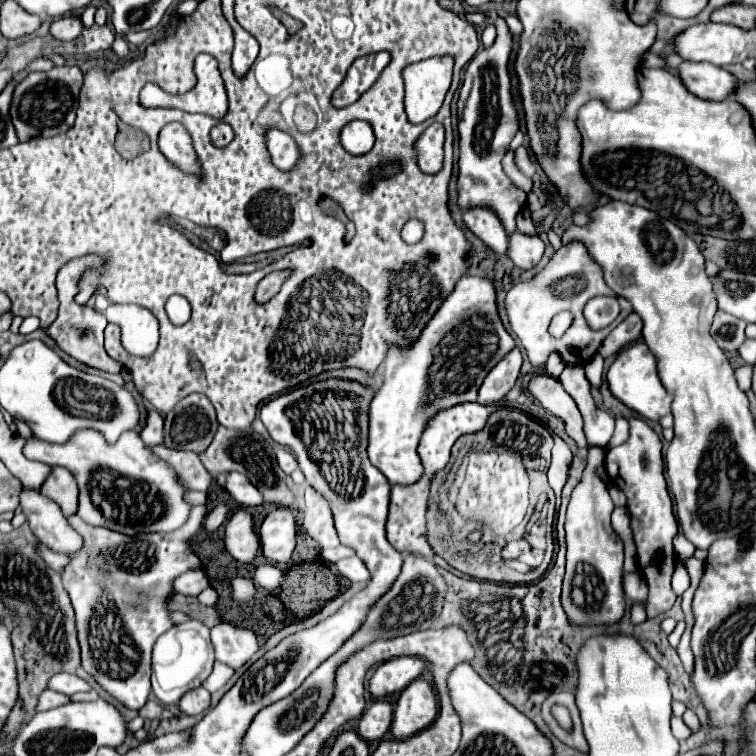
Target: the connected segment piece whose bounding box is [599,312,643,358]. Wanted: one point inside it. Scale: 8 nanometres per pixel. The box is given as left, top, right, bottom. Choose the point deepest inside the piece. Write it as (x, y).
(629, 330)

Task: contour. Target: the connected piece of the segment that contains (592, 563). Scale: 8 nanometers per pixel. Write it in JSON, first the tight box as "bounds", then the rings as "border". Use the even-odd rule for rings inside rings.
{"bounds":[563,448,623,624],"border":[[[589,448],[587,468],[581,482],[575,486],[565,520],[567,540],[567,574],[563,582],[563,608],[575,624],[613,624],[623,616],[623,540],[611,528],[613,502],[607,486],[595,476],[595,464],[603,462],[601,448]]]}

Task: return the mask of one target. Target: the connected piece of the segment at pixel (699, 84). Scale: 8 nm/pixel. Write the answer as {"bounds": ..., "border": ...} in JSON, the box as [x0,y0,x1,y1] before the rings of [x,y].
{"bounds":[679,62,737,100],"border":[[[683,62],[679,64],[683,86],[703,100],[723,100],[737,88],[737,78],[715,64]]]}

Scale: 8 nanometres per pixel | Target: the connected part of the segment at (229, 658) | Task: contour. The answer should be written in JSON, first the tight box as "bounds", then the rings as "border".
{"bounds":[211,622,259,670],"border":[[[219,622],[211,628],[211,640],[217,650],[217,660],[235,670],[241,668],[259,650],[253,630],[239,628],[227,622]]]}

